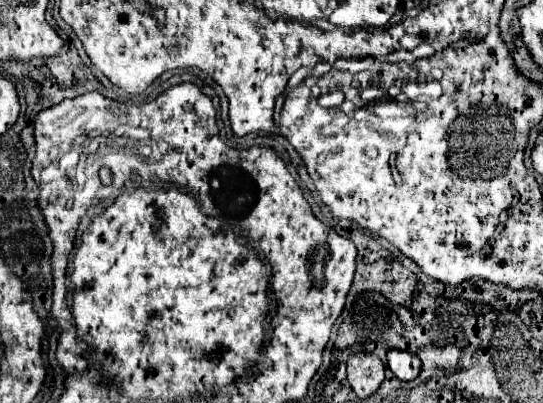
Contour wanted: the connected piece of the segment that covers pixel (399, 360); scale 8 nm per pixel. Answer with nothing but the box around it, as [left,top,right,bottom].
[388,351,422,383]

